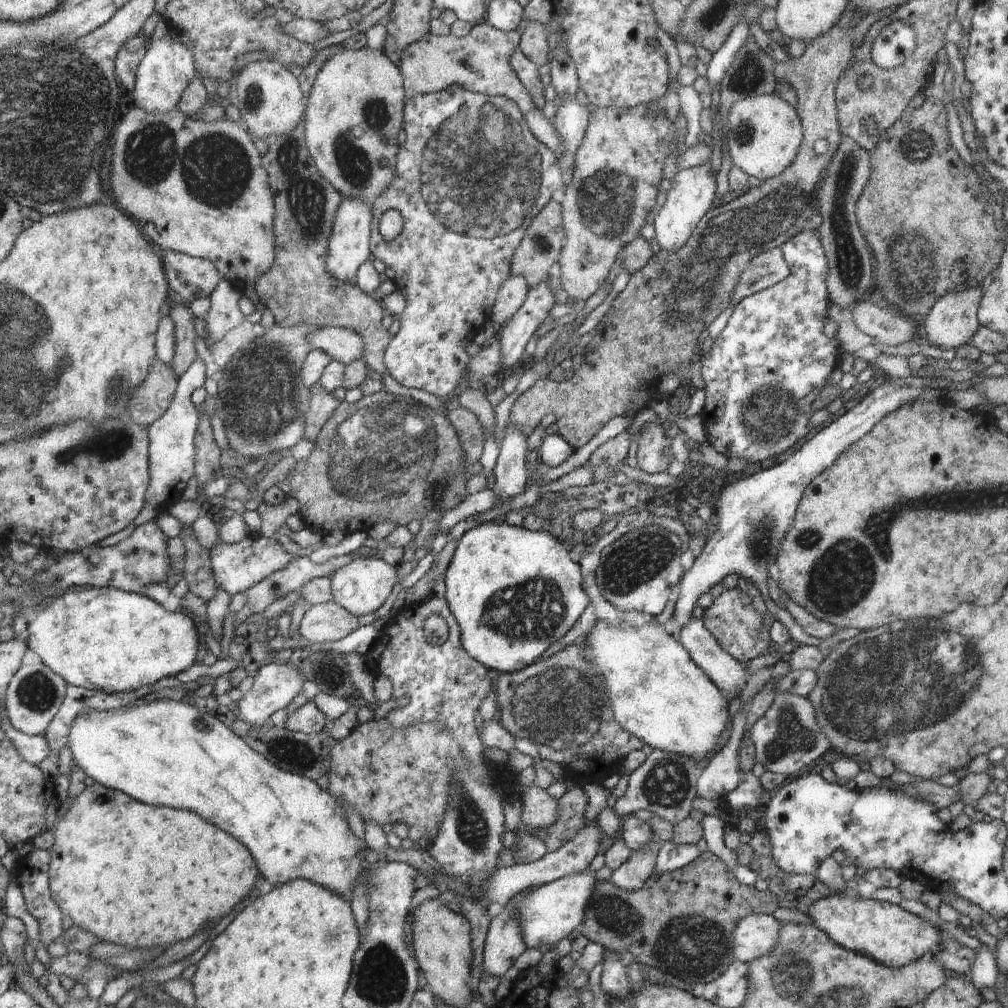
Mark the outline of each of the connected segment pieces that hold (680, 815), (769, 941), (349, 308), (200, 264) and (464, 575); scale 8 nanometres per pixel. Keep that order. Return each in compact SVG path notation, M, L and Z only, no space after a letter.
M654 749L647 755L646 760L630 774L627 780L627 790L613 806L616 815L623 817L635 813L640 808L658 815L661 821L677 825L693 810L693 800L697 794L697 778L703 768L693 758L677 754L670 754L660 749Z
M751 914L738 921L731 934L735 960L747 962L766 956L779 943L781 922L772 915Z
M306 116L298 126L285 135L274 137L268 141L269 150L261 161L267 172L272 200L275 206L273 231L275 234L275 259L270 270L261 274L255 282L255 291L265 308L272 311L275 324L281 327L291 327L298 323L315 327L344 327L356 331L363 340L363 358L372 368L382 374L388 374L384 364L384 353L392 340L388 329L382 325L382 318L387 314L380 300L372 298L357 284L343 283L328 274L325 258L328 239L334 219L343 196L318 172L312 157L308 154L305 143Z
M164 249L160 256L167 283L186 304L209 297L218 286L219 274L212 262Z
M486 521L459 538L445 576L445 599L460 627L464 650L488 670L513 673L534 664L549 646L576 624L591 601L582 586L579 563L570 559L565 545L549 532Z

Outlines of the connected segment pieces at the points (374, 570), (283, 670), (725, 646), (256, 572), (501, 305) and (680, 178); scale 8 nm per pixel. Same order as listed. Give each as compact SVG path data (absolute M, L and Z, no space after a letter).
M362 556L354 559L330 576L333 601L357 617L376 612L397 584L397 569L394 565L386 563L381 556Z
M270 662L258 669L252 688L239 700L239 718L263 725L276 710L287 706L302 693L306 680L290 665Z
M738 587L725 590L715 597L712 606L705 610L701 618L706 630L716 639L719 647L743 665L752 658L764 656L776 648L770 639L770 628L762 623L763 616L752 605L752 597L753 593L744 593Z
M259 533L232 544L219 540L209 550L209 557L217 586L222 587L231 596L248 590L271 574L286 568L295 558L298 558L288 553L274 538L263 537Z
M523 276L510 277L506 282L503 282L498 298L490 309L490 321L498 322L498 324L508 322L525 303L528 293L529 288Z
M710 161L705 165L679 169L671 181L672 187L669 192L661 196L660 203L654 210L655 238L662 251L679 251L702 217L714 205L716 196L716 174L712 172Z

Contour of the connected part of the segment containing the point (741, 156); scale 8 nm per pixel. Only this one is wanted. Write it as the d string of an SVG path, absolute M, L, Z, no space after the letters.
M752 95L735 102L728 113L728 154L742 172L766 180L782 174L799 151L803 126L795 108L778 96Z

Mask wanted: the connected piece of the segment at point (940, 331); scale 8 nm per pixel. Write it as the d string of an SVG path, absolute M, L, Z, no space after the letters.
M982 286L972 287L964 289L962 292L946 293L938 302L934 303L920 325L921 335L927 338L929 345L948 350L949 348L957 349L969 343L971 336L980 327L977 310L982 298L981 288Z

